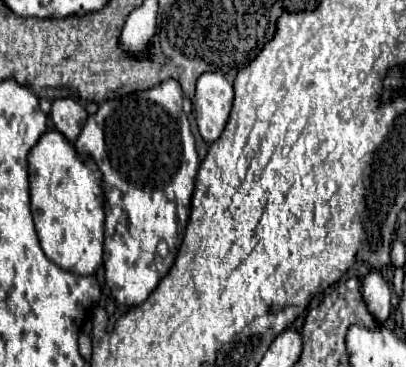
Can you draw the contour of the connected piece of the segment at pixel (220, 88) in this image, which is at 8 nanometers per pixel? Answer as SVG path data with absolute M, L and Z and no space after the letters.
M208 71L198 77L196 95L192 99L200 135L210 145L220 137L226 127L234 101L232 85L220 71Z

